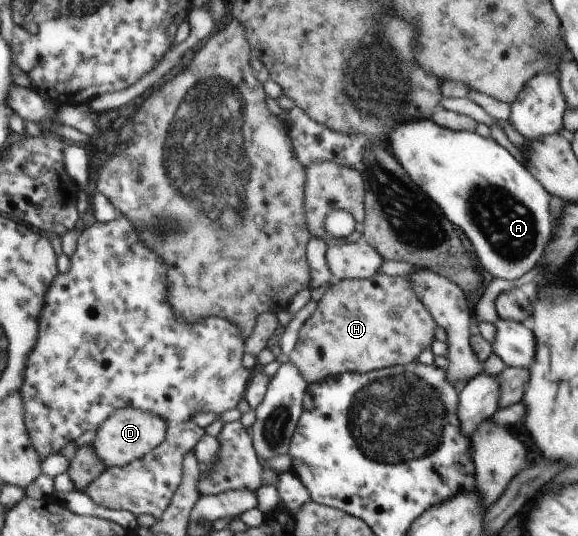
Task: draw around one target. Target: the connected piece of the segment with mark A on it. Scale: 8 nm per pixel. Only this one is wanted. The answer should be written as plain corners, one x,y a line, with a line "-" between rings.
432,118
408,119
396,125
387,136
393,158
415,184
424,190
438,207
442,207
446,219
462,230
462,235
472,245
480,267
491,277
518,279
542,261
542,251
552,235
552,219
548,215
548,192
534,179
504,147
493,138
484,138
476,132
452,131
436,125

